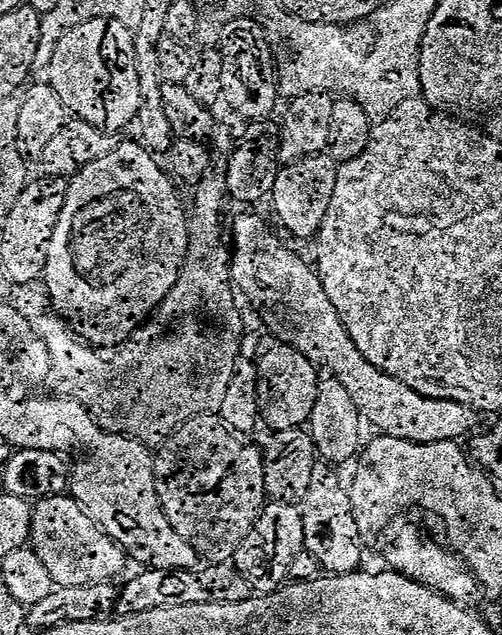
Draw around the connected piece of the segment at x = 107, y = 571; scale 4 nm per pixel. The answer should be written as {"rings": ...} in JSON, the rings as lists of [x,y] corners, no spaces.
{"rings":[[[71,496],[41,498],[32,506],[30,548],[56,586],[88,586],[112,578],[126,563],[123,548]]]}

